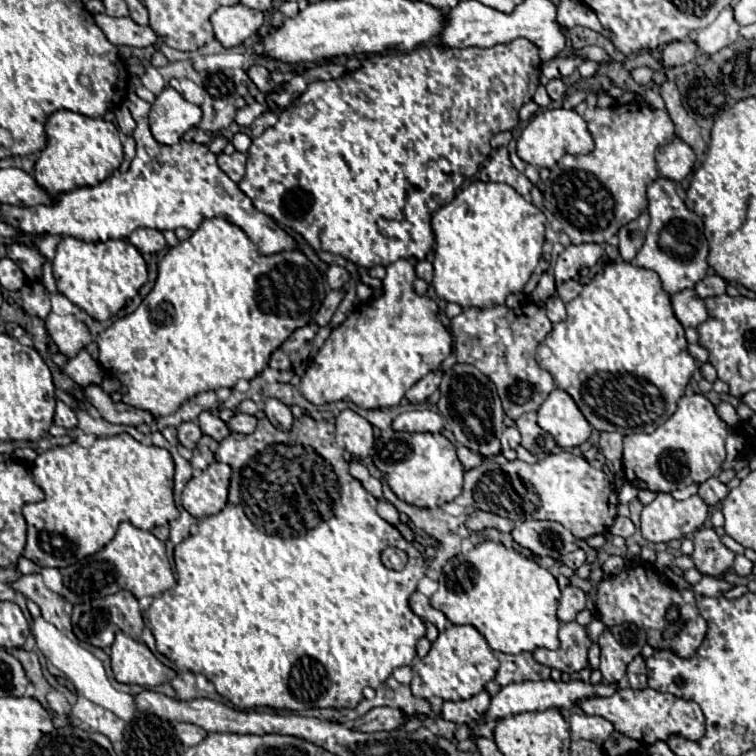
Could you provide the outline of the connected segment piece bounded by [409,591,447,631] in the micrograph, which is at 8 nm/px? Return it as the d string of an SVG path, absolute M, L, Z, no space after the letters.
M415 591L415 593L409 597L409 607L411 607L411 611L413 611L415 615L419 615L423 621L433 623L439 631L443 631L443 629L447 627L447 617L445 617L441 611L433 609L433 607L429 605L429 599L427 599L425 595L421 595L421 593Z

